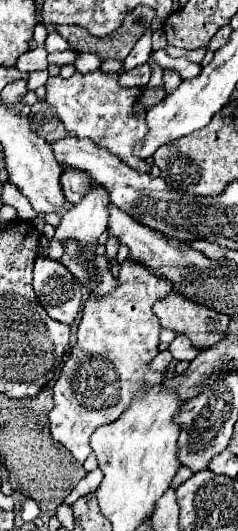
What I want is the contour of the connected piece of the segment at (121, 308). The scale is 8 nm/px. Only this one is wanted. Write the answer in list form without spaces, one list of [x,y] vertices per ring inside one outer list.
[[[125,259],[119,271],[119,289],[113,295],[99,301],[95,297],[87,299],[83,317],[77,329],[77,345],[71,349],[69,359],[61,367],[61,377],[55,383],[55,407],[49,413],[51,435],[65,449],[69,449],[79,463],[83,463],[91,453],[91,445],[89,445],[91,433],[103,423],[113,423],[129,407],[131,399],[139,393],[139,387],[143,381],[159,381],[157,373],[149,373],[149,369],[145,369],[145,365],[157,353],[159,331],[161,331],[161,325],[151,307],[157,299],[165,297],[169,289],[171,289],[169,279],[163,281],[161,277],[155,275],[153,269],[145,267],[143,263]]]

